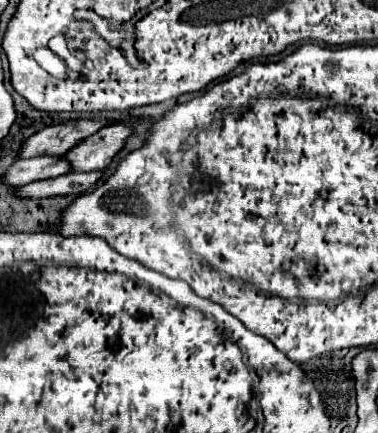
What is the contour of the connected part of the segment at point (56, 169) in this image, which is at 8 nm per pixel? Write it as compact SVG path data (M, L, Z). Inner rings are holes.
M32 157L32 159L18 159L14 161L4 177L2 183L8 187L20 187L32 181L58 177L70 171L70 163L64 157Z

